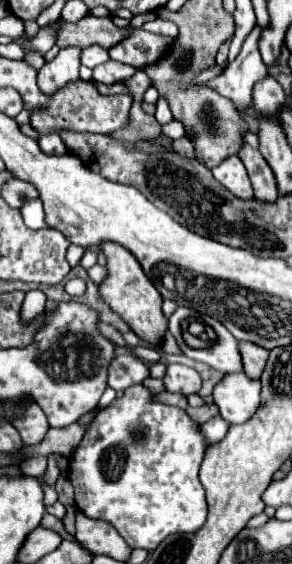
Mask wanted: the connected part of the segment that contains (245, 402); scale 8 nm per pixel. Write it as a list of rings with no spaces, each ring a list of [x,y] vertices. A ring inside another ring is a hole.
[[[244,372],[226,374],[214,388],[214,404],[218,406],[222,418],[226,418],[230,424],[246,422],[260,406],[260,380],[248,378]]]

